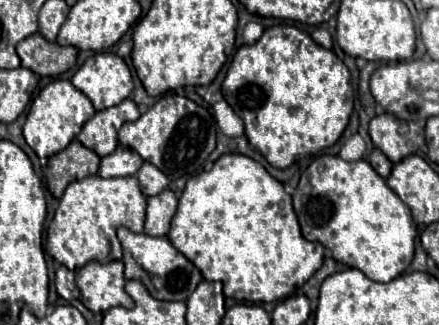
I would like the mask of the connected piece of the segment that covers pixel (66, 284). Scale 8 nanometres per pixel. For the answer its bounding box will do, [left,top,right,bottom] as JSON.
[55,266,76,302]

